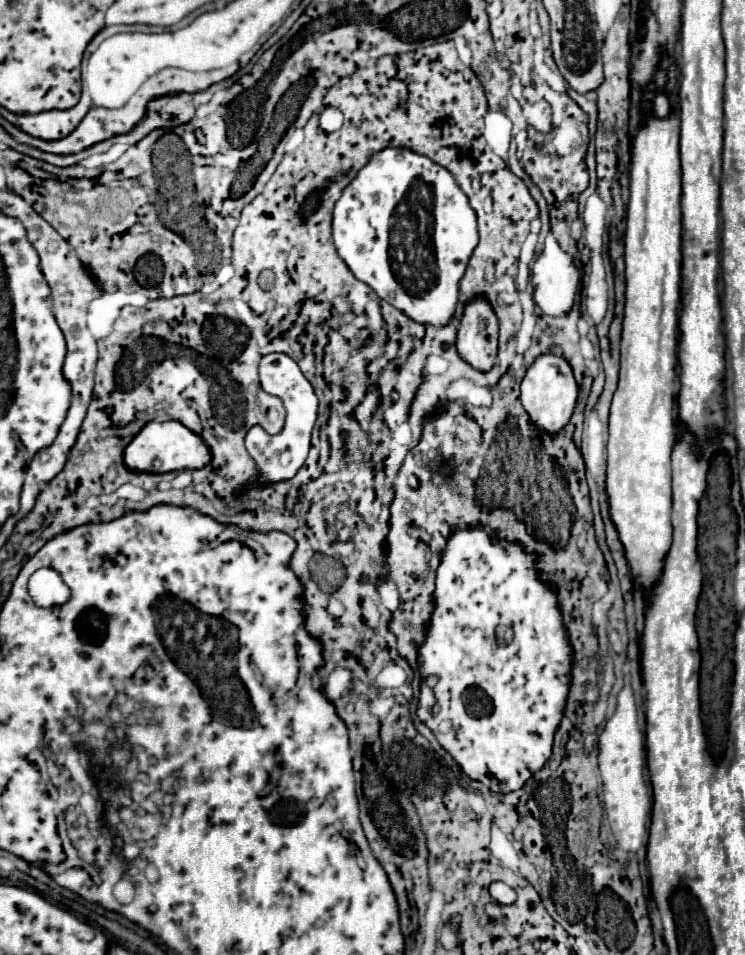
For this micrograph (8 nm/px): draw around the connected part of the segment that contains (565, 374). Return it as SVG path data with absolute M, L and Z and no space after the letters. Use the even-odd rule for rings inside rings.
M544 353L534 359L534 363L528 367L524 375L520 391L522 391L520 401L524 409L528 411L530 419L548 433L560 431L570 421L576 399L578 399L578 383L574 379L570 363L564 357L558 357L552 353Z

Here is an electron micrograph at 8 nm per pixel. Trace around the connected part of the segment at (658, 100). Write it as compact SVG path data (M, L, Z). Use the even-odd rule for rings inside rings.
M656 95L654 101L652 101L652 113L654 113L656 117L664 117L664 115L668 115L668 111L670 111L668 99L666 99L664 95Z

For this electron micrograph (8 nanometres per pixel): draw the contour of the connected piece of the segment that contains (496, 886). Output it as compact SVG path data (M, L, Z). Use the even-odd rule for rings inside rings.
M494 881L490 885L490 895L500 905L512 905L516 901L516 891L512 887L508 887L506 883L500 883L500 881Z

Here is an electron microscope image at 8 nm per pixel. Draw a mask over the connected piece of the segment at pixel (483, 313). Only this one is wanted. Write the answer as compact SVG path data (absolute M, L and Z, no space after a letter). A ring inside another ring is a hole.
M476 295L464 307L456 339L464 361L480 371L488 371L498 351L498 319L486 295Z

